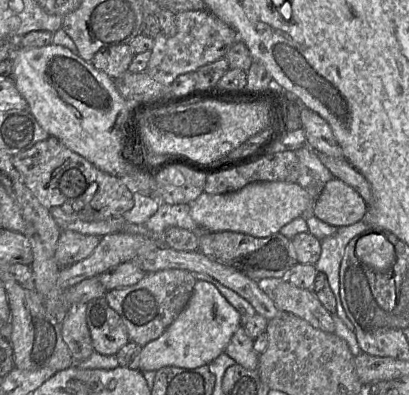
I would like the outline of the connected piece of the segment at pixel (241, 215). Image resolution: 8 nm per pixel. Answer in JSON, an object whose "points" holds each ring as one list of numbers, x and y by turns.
{"points":[[256,182,233,193,203,192,190,204,192,219,206,232,231,231,265,238,308,211,312,212,313,196,298,183]]}

